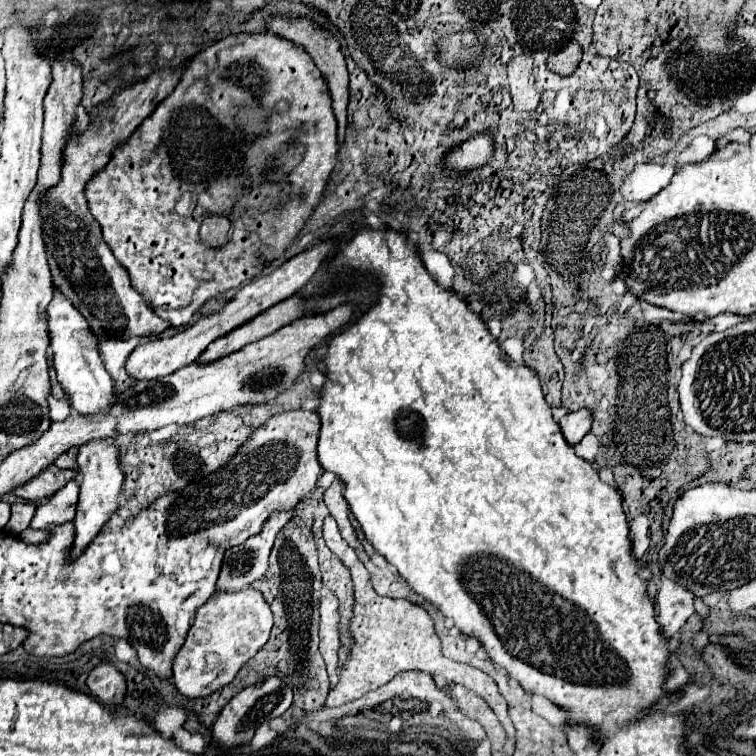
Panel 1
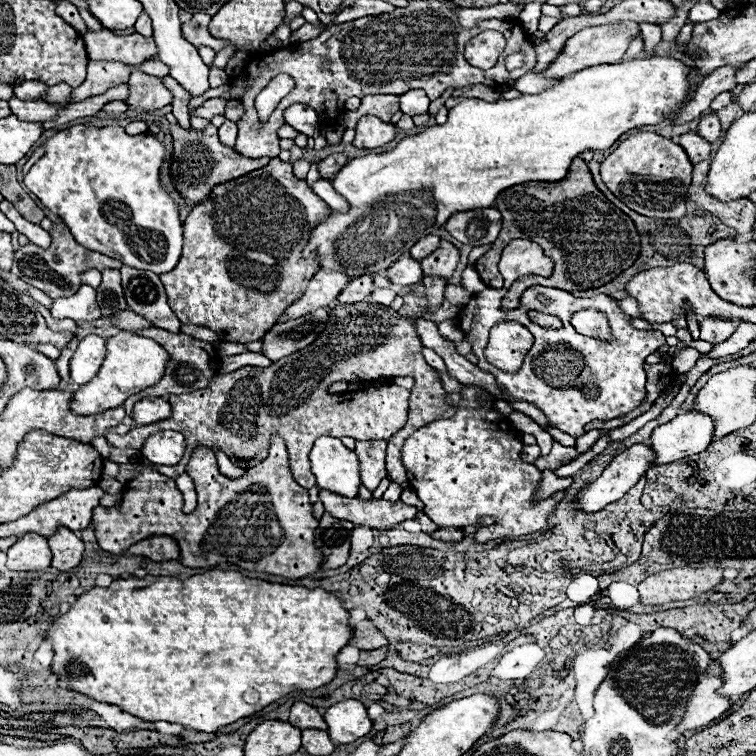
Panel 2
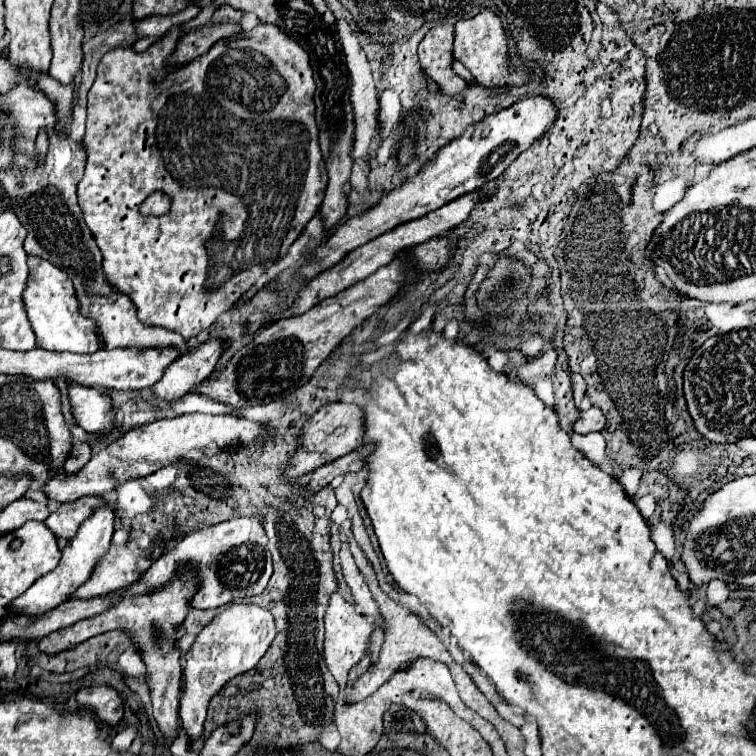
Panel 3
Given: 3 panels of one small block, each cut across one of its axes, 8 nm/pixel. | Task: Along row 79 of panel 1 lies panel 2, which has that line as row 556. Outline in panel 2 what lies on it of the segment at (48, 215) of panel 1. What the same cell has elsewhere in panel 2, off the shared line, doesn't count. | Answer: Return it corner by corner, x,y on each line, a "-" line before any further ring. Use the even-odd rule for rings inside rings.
152,536
130,546
126,552
132,556
146,556
154,562
164,562
164,560
176,560
180,556
180,546
170,536

